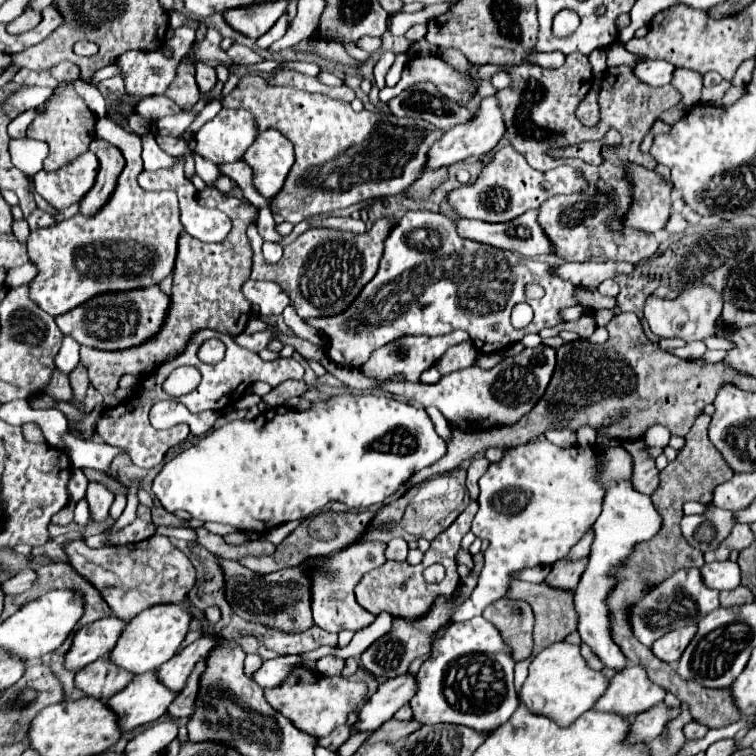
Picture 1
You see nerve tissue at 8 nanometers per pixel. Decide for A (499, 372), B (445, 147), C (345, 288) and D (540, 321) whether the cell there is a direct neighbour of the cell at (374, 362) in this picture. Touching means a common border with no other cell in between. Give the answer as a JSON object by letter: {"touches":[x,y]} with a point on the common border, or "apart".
{"A":{"touches":[412,381]},"B":"apart","C":"apart","D":{"touches":[417,334]}}

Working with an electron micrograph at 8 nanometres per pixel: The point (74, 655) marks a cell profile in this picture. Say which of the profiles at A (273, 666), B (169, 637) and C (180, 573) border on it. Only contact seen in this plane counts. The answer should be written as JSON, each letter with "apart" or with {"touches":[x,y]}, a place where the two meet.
{"A":"apart","B":{"touches":[118,639]},"C":{"touches":[120,617]}}

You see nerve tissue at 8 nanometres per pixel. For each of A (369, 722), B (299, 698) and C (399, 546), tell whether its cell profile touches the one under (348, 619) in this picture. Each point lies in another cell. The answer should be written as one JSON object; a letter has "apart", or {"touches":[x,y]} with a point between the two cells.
{"A":"apart","B":"apart","C":{"touches":[385,552]}}

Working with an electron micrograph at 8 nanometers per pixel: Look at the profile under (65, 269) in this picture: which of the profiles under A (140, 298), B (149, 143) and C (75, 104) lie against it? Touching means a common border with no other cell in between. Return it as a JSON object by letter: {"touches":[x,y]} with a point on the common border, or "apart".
{"A":{"touches":[106,294]},"B":{"touches":[141,154]},"C":{"touches":[95,127]}}

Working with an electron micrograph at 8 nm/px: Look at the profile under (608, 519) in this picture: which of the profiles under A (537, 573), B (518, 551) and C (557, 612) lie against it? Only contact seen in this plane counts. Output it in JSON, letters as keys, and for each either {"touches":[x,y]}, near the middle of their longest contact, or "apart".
{"A":"apart","B":{"touches":[603,486]},"C":{"touches":[575,610]}}

